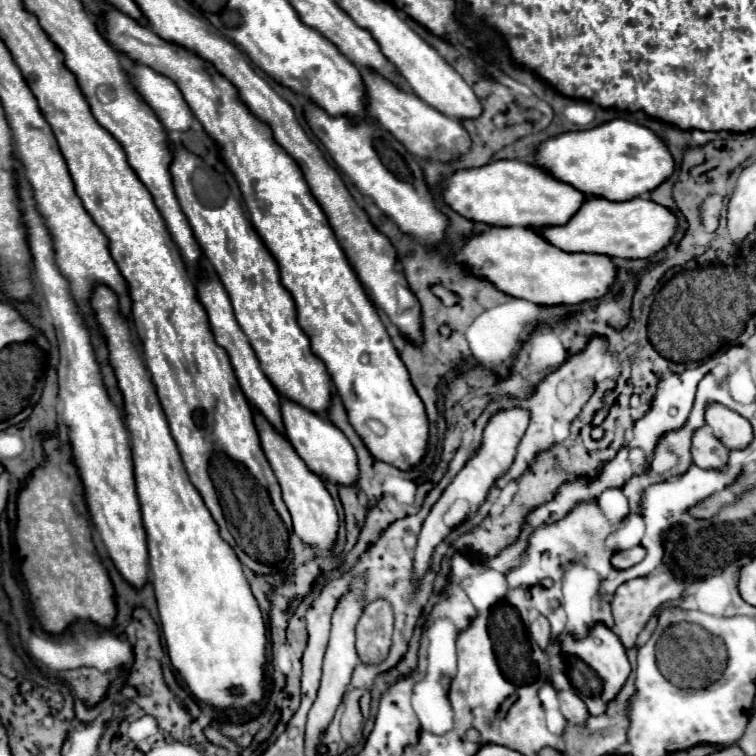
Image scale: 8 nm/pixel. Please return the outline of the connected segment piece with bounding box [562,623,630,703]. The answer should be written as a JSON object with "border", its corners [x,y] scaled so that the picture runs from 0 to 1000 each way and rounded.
{"border":[[[791,824],[775,845],[759,843],[743,845],[743,858],[775,874],[794,893],[799,906],[794,925],[799,930],[810,927],[817,919],[817,914],[823,911],[823,906],[833,893],[833,877],[825,853],[796,824]]]}

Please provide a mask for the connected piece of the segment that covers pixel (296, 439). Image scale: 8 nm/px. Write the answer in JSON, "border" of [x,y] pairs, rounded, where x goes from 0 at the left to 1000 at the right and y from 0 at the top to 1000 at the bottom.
{"border":[[[373,530],[373,554],[378,565],[378,581],[386,586],[389,597],[397,602],[397,607],[405,612],[405,618],[418,626],[421,631],[439,634],[444,642],[466,644],[474,636],[474,604],[463,583],[455,578],[455,573],[439,562],[431,552],[415,549],[407,541],[386,533],[386,530]]]}

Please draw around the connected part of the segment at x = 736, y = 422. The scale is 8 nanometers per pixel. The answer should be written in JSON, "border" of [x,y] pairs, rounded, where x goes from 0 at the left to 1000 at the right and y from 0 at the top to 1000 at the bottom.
{"border":[[[950,533],[937,536],[934,560],[942,565],[944,575],[966,597],[968,594],[987,594],[997,581],[995,562],[981,549],[976,549],[974,544],[968,544],[958,536],[950,536]]]}

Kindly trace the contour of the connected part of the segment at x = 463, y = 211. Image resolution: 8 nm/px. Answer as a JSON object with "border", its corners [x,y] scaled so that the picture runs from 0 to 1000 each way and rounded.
{"border":[[[651,213],[632,224],[603,226],[590,239],[590,269],[611,287],[656,300],[701,300],[709,298],[749,298],[751,287],[767,276],[775,258],[746,239],[735,239],[722,224],[698,213]]]}

